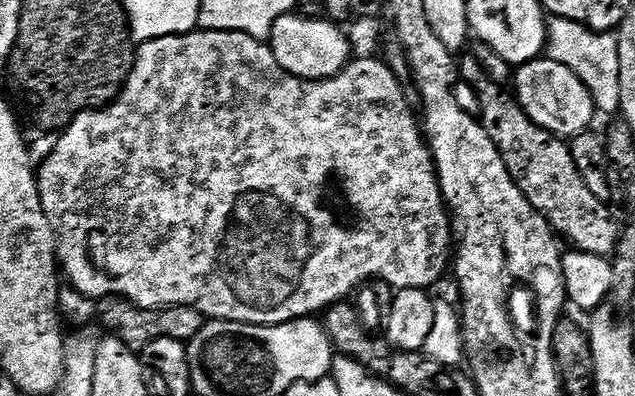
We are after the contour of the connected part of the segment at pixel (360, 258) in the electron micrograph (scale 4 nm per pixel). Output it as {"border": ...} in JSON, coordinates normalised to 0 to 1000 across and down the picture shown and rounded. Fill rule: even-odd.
{"border":[[[310,73],[296,78],[291,88],[249,93],[243,104],[230,104],[219,111],[214,121],[214,162],[209,164],[205,194],[189,227],[189,242],[176,253],[169,270],[161,270],[150,280],[129,283],[109,321],[101,323],[98,338],[90,348],[96,351],[83,366],[82,384],[69,402],[69,414],[61,414],[60,422],[57,465],[63,490],[63,515],[69,530],[72,558],[79,558],[82,596],[88,601],[91,664],[104,705],[104,692],[107,692],[106,712],[123,740],[150,760],[162,755],[165,745],[186,745],[217,775],[236,775],[241,780],[249,775],[309,775],[329,808],[354,806],[364,816],[392,816],[408,826],[435,826],[441,816],[460,816],[465,806],[483,806],[499,790],[509,790],[524,765],[546,758],[575,710],[589,710],[583,705],[606,705],[617,722],[617,730],[646,730],[647,725],[680,730],[680,722],[698,699],[699,682],[704,674],[707,682],[709,636],[715,624],[715,586],[709,545],[699,518],[699,500],[693,485],[693,452],[687,442],[687,414],[680,409],[680,381],[674,374],[663,303],[658,298],[657,283],[655,290],[649,283],[649,270],[643,263],[641,245],[636,242],[636,220],[630,210],[635,210],[631,192],[622,189],[617,182],[617,172],[598,144],[586,149],[556,146],[548,167],[539,172],[526,194],[518,199],[471,199],[457,184],[450,184],[450,174],[444,174],[444,164],[438,164],[427,116],[420,106],[373,78],[323,78]],[[523,449],[529,449],[535,460],[535,472],[542,480],[542,492],[548,500],[548,513],[554,520],[556,538],[561,540],[561,566],[556,573],[529,573],[528,548],[510,525],[510,470]]]}

